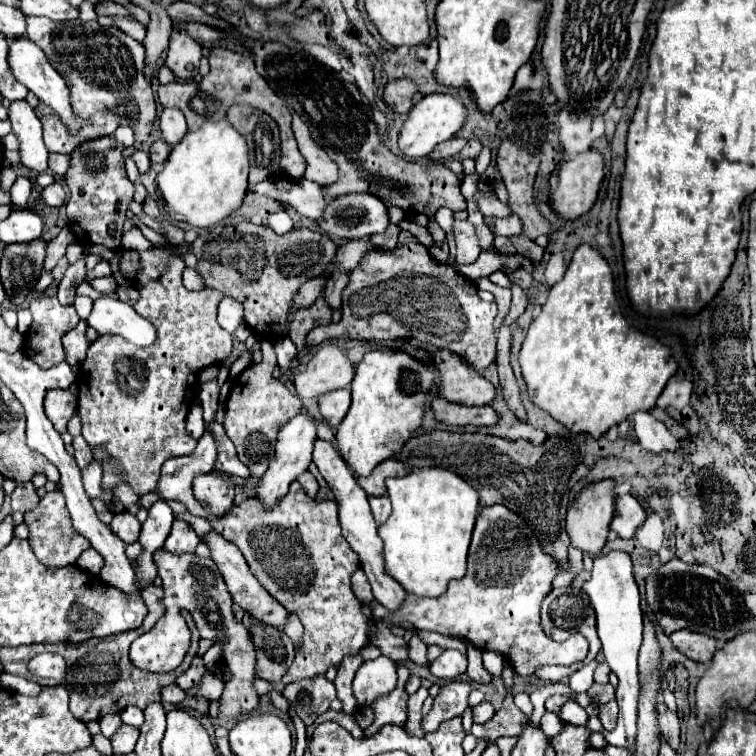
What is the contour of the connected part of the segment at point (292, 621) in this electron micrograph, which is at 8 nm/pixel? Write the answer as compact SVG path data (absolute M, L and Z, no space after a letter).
M290 612L288 614L290 618L286 620L286 624L284 624L284 632L292 638L292 642L294 642L294 646L300 642L300 636L302 636L302 624L300 624L300 618L294 614L294 612Z

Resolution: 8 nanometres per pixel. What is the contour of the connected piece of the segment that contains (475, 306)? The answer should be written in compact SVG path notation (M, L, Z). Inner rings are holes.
M402 232L402 244L394 252L370 252L360 268L350 272L350 282L342 294L342 320L338 324L318 326L306 336L306 352L312 352L326 340L336 338L362 338L362 340L390 340L390 338L418 338L436 348L448 348L462 356L474 370L484 370L496 358L496 330L494 318L498 314L496 302L484 302L478 296L476 284L460 272L434 260L424 244L410 232Z

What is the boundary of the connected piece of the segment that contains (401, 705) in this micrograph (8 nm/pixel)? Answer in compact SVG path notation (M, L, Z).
M398 666L397 668L397 684L392 694L386 694L386 696L380 696L374 700L372 708L376 712L376 720L372 722L372 726L368 726L364 732L366 736L374 734L378 728L386 726L386 724L396 724L396 726L404 726L407 720L407 701L408 694L404 690L404 684L406 684L410 677L410 671L406 666Z

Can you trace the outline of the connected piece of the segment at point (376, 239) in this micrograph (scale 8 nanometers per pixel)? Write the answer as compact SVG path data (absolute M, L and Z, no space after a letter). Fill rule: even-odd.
M390 224L390 226L384 230L384 234L372 236L370 242L372 242L372 244L382 244L382 246L386 246L386 248L394 248L396 242L398 242L398 232L400 232L400 228L398 228L396 224Z

